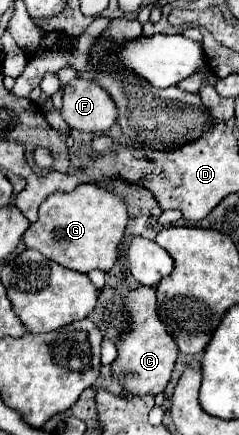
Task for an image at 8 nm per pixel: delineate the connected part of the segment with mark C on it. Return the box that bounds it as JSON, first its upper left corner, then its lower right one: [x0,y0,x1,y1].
[111,285,179,397]

